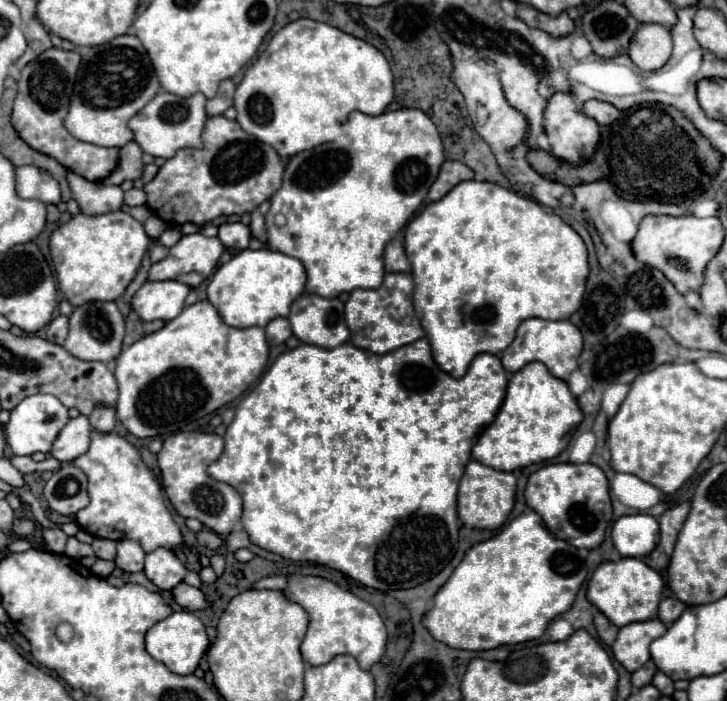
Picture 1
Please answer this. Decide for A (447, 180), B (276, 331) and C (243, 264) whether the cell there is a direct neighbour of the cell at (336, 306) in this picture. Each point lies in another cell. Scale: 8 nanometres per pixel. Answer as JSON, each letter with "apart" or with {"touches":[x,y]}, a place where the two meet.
{"A":"apart","B":{"touches":[289,324]},"C":{"touches":[292,303]}}

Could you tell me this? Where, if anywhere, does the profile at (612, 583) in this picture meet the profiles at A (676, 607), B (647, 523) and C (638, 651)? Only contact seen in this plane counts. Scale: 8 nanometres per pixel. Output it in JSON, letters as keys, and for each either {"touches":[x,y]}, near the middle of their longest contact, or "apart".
{"A":{"touches":[658,607]},"B":{"touches":[631,556]},"C":{"touches":[638,621]}}

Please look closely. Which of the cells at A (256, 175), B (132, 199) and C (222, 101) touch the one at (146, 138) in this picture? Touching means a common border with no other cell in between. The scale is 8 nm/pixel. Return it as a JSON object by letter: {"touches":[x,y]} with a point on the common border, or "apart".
{"A":{"touches":[192,147]},"B":"apart","C":{"touches":[205,108]}}

